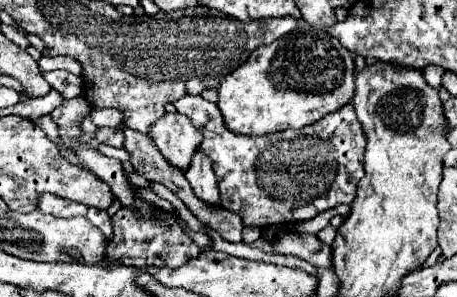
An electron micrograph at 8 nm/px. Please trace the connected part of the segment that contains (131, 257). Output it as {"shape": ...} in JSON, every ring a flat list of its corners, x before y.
{"shape":[[125,210,117,212,117,216,113,218,115,238,113,238,113,242,109,242,109,248,107,248,109,260,119,260,125,266,177,268,177,266,183,266,185,262,189,262,189,258,195,258,197,254,201,254,201,248,185,236,185,232,177,224,175,216,161,214,161,222,165,222,165,230,161,230,161,226,149,226,149,222,141,222,141,218,133,218,133,214,125,214]]}

